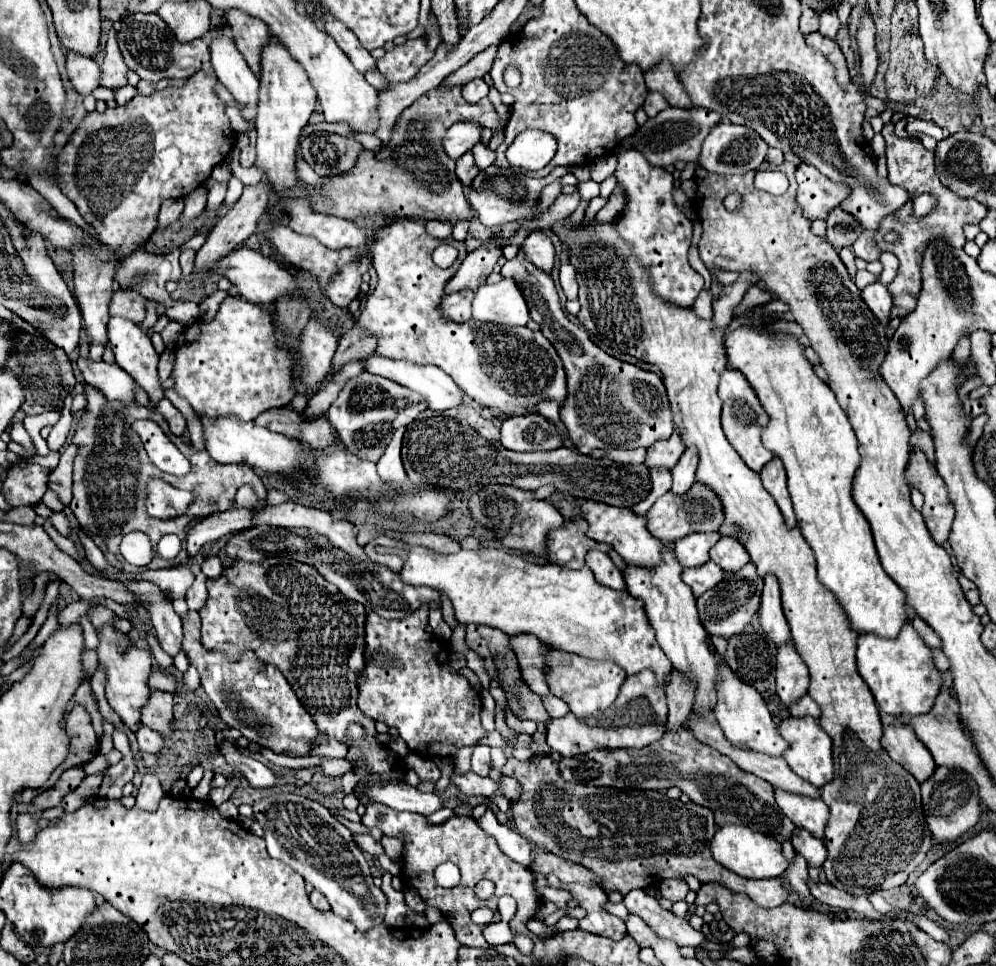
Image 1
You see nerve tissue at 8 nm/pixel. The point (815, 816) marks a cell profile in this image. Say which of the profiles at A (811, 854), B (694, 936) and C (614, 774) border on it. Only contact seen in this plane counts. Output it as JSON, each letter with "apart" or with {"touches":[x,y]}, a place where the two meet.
{"A":{"touches":[810,833]},"B":"apart","C":{"touches":[781,809]}}

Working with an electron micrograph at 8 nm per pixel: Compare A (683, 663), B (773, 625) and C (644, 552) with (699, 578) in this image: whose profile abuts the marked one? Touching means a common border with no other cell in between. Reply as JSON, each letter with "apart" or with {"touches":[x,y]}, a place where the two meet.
{"A":{"touches":[687,584]},"B":"apart","C":"apart"}

